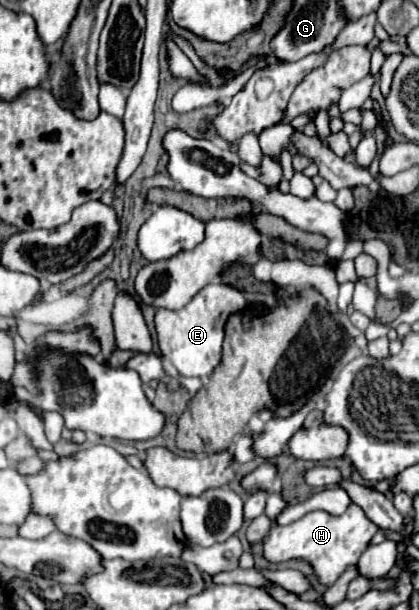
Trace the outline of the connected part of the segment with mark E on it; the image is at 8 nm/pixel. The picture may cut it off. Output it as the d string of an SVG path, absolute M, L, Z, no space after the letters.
M211 283L203 287L183 309L179 311L169 311L169 309L157 309L155 315L155 329L157 329L157 343L167 361L183 375L183 377L199 377L207 379L211 377L211 371L219 365L219 359L223 355L223 335L225 335L225 323L231 315L241 313L241 311L257 311L261 317L267 315L269 305L261 301L247 299L243 291L231 287L231 285L221 285L221 283Z

